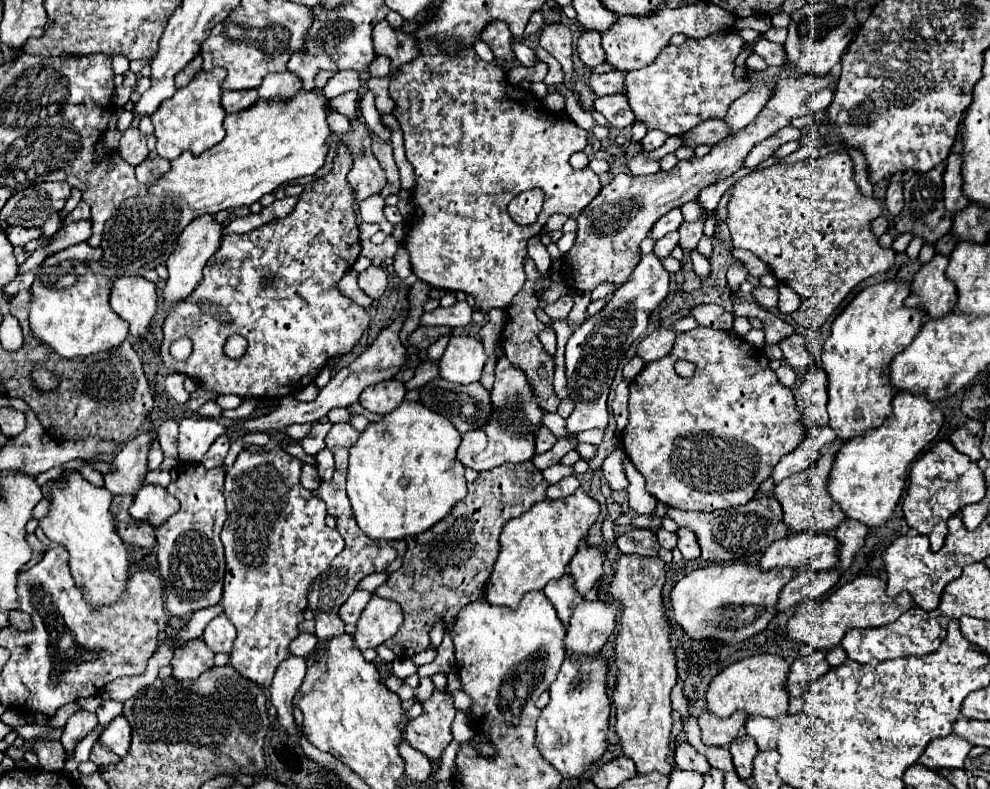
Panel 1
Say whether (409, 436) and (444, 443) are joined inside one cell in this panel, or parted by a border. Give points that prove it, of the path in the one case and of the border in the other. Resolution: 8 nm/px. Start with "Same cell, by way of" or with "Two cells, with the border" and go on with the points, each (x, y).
Same cell, by way of (426, 442)

